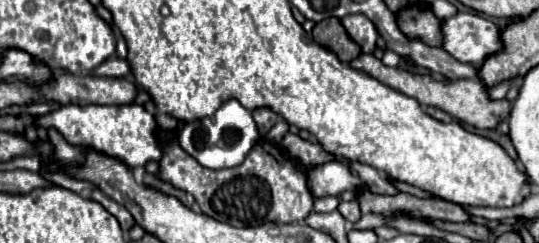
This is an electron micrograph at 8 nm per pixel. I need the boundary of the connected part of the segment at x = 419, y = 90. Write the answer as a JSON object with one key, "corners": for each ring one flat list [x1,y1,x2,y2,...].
{"corners":[[362,53,356,61,350,63,354,69,360,69,364,73,368,73,370,77,376,77,380,83,408,95,414,97,420,105,432,105,438,107,442,111,446,111,450,117,454,117,456,121,462,121,466,125,472,125,476,129,496,129,502,121,508,119,510,113,510,101,508,99,490,99,488,95,488,87,480,81,436,81,428,75,414,75,396,67,386,67,382,65,380,59,376,59,370,53]]}

